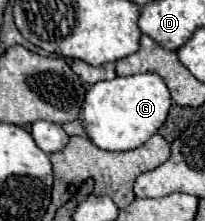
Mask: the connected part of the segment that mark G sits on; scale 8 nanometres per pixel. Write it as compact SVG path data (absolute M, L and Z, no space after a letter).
M142 73L114 77L112 81L98 81L86 91L82 105L82 127L98 149L132 151L144 145L158 131L158 127L166 121L170 105L170 91L160 75Z

